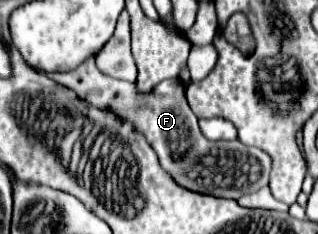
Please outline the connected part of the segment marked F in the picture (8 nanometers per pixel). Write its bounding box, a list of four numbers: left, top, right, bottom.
[102,78,288,212]

